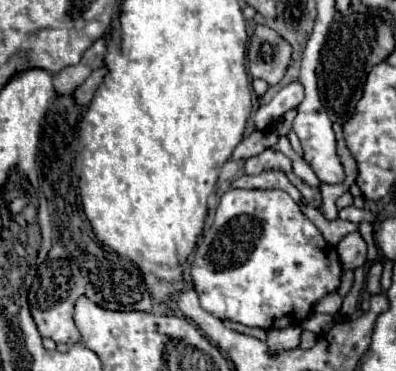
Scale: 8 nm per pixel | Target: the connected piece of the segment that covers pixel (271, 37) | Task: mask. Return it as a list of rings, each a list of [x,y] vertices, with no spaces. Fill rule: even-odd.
[[[259,24],[249,40],[247,58],[253,78],[261,78],[267,84],[277,84],[283,80],[287,66],[293,60],[293,48],[275,30]]]

